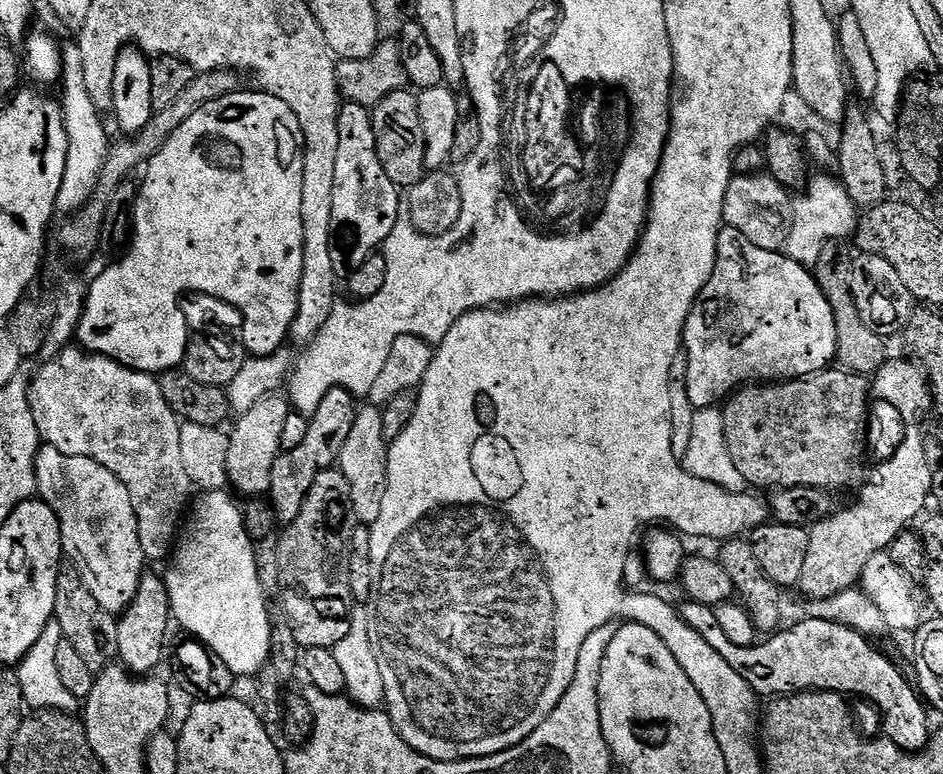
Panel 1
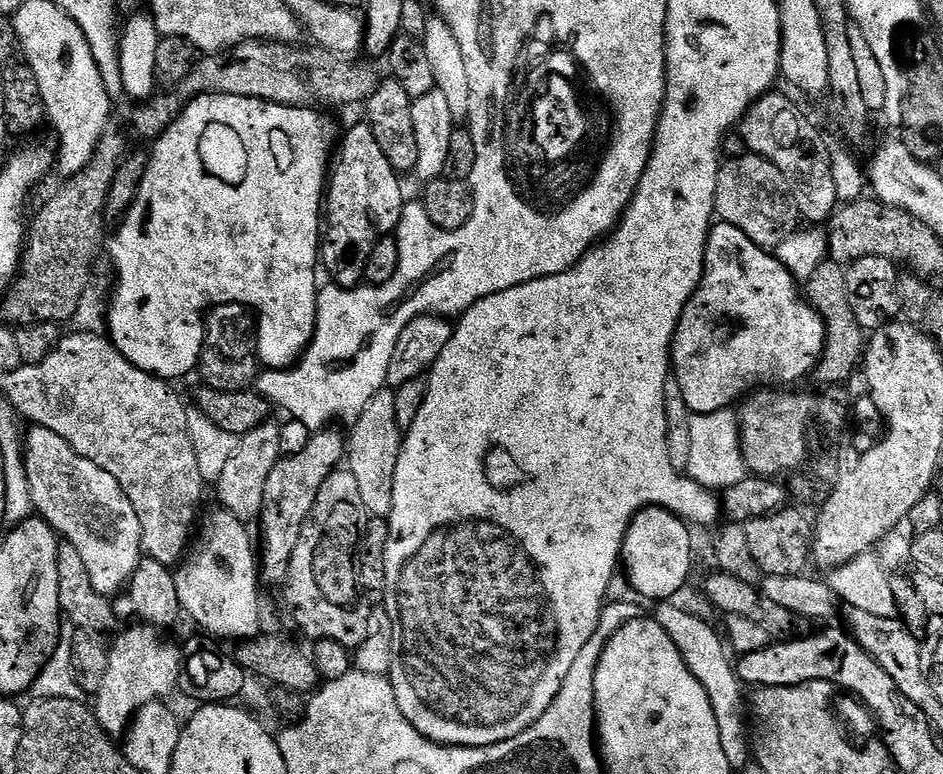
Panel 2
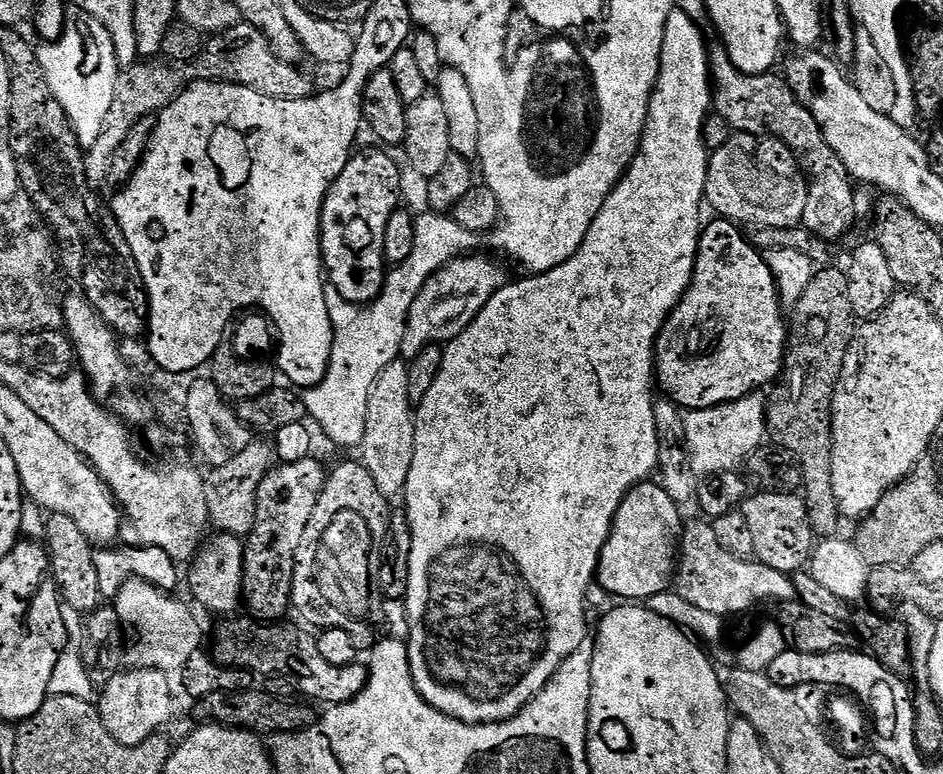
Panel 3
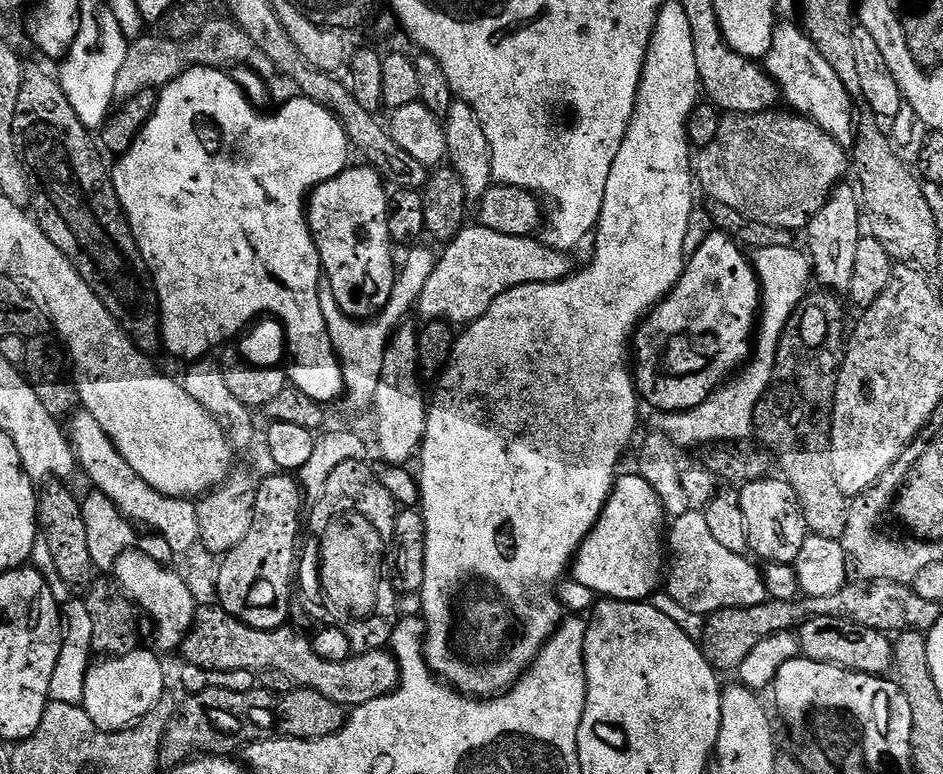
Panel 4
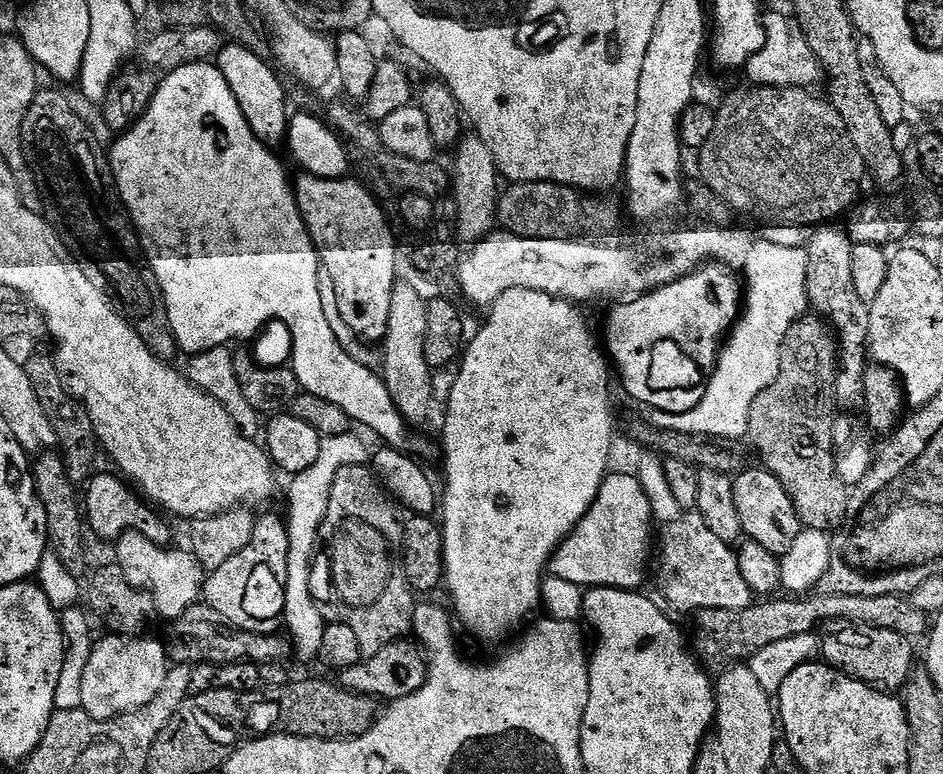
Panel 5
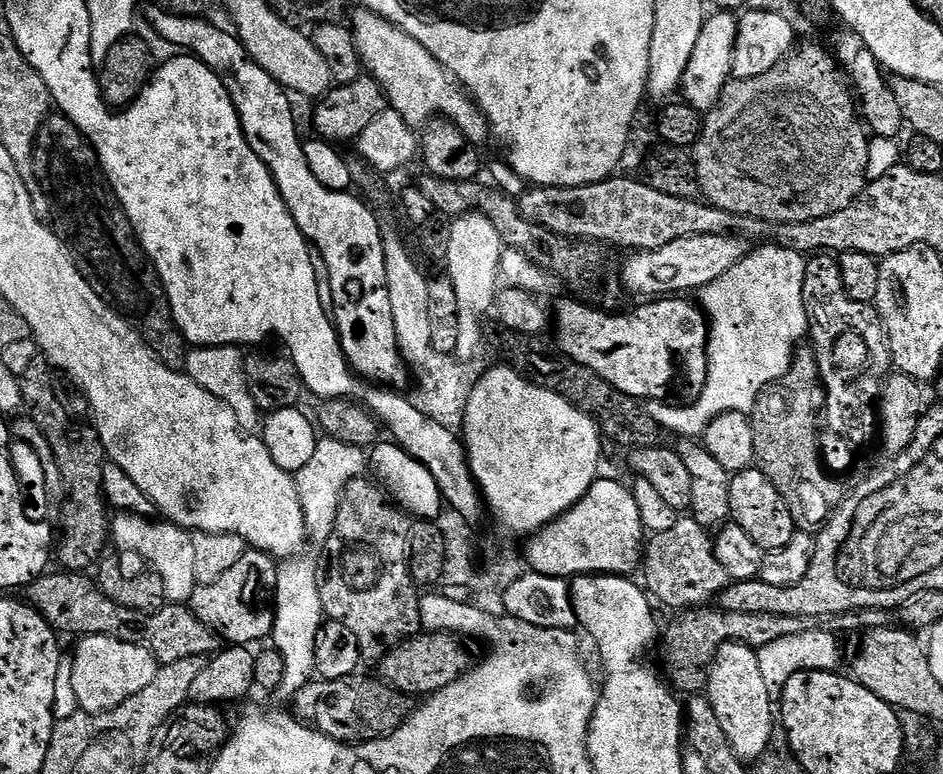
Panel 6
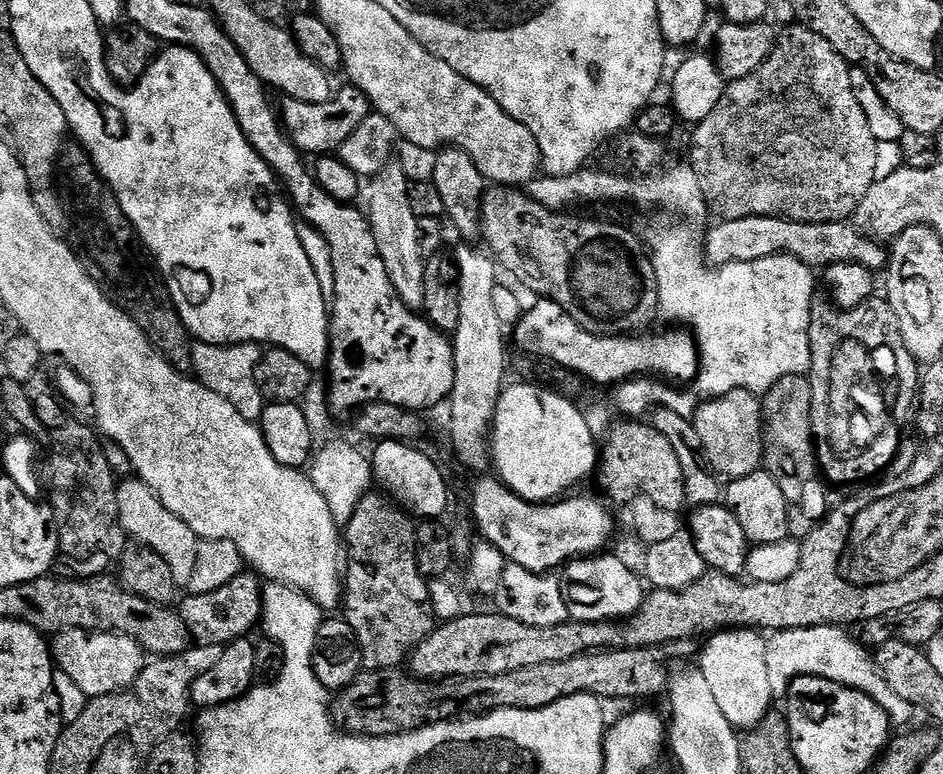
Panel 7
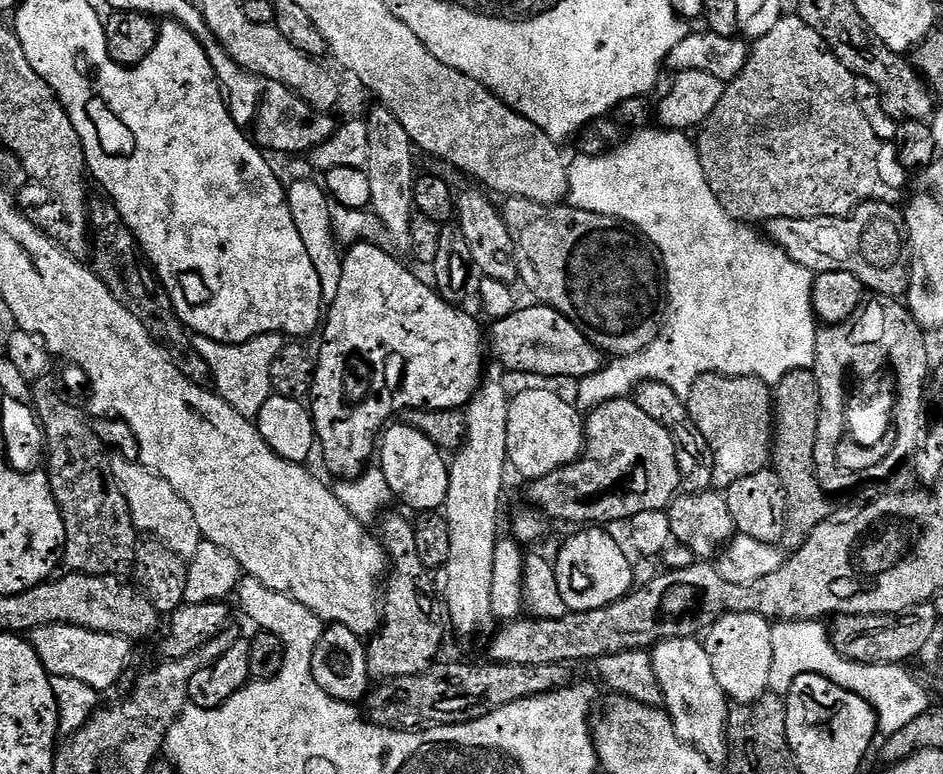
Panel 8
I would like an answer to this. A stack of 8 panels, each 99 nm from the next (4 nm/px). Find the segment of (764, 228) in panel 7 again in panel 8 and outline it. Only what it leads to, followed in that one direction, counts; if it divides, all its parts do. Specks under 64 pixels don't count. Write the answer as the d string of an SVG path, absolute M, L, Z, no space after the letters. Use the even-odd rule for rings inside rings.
M880 198L865 200L848 216L830 218L774 218L767 221L767 239L776 244L794 262L806 266L812 273L826 270L846 270L862 282L869 293L881 297L900 298L908 287L908 264L906 263L906 240L902 235L902 216Z

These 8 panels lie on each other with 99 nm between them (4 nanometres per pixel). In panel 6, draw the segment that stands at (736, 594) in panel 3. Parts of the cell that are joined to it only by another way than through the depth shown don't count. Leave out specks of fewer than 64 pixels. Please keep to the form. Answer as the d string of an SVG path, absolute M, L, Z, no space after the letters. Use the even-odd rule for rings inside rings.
M684 516L673 529L653 533L644 548L642 573L645 589L672 610L687 610L707 605L722 593L730 582L728 572L713 552L711 533L695 520Z

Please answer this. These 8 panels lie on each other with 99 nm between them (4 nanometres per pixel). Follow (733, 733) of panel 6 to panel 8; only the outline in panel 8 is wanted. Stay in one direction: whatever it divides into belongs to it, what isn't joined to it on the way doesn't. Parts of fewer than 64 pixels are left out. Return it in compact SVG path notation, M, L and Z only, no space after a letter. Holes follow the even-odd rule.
M731 612L707 629L702 643L706 654L710 654L714 678L718 678L718 686L722 686L729 701L736 703L737 700L740 706L752 704L769 691L770 662L774 662L772 626L773 621L762 614Z

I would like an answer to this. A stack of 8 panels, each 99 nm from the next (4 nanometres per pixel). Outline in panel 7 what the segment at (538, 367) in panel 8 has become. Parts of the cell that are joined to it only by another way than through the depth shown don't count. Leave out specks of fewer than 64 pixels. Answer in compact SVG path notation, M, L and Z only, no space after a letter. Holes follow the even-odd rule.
M543 298L535 301L532 309L525 311L514 325L516 344L523 355L551 362L566 370L574 370L585 381L617 386L633 377L653 377L664 382L695 380L700 370L700 349L688 330L656 332L631 336L599 336L587 332L558 302Z

